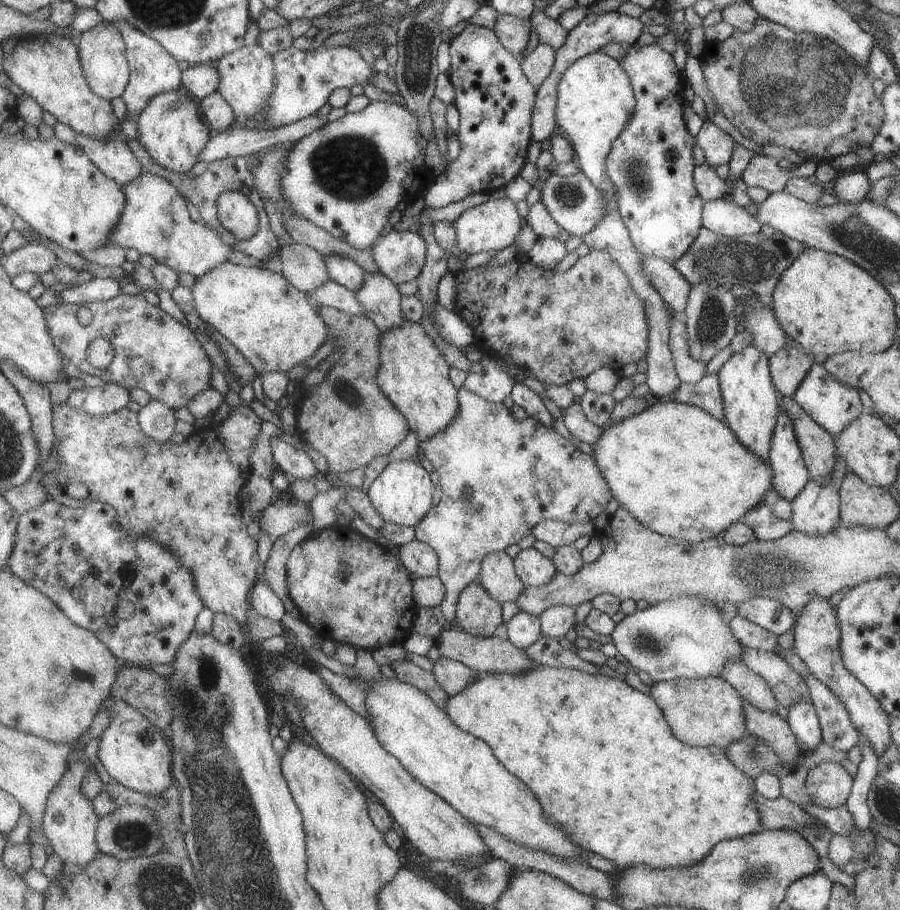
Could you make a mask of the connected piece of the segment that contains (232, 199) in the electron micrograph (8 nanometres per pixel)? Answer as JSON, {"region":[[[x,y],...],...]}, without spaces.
{"region":[[[229,190],[221,194],[217,202],[220,224],[237,240],[249,240],[259,232],[257,206],[245,194]]]}

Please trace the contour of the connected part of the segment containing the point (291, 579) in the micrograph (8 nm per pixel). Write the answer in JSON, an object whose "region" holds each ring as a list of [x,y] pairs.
{"region":[[[334,525],[323,531],[315,531],[295,546],[288,558],[288,584],[293,600],[307,621],[322,639],[349,644],[367,650],[375,650],[387,644],[404,644],[413,634],[418,604],[414,597],[414,576],[403,564],[400,555],[395,556],[384,545],[365,537],[354,528]]]}

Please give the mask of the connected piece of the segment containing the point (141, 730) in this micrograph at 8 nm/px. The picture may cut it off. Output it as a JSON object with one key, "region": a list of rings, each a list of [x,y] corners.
{"region":[[[114,695],[105,700],[103,708],[111,712],[111,725],[101,734],[99,738],[98,757],[111,779],[119,781],[127,788],[136,790],[141,794],[155,795],[159,797],[161,792],[165,792],[175,780],[173,780],[173,751],[169,737],[158,726],[155,726],[138,708],[133,708],[131,704],[116,698]]]}

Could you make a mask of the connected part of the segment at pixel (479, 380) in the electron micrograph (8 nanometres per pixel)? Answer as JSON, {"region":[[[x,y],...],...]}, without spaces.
{"region":[[[483,351],[480,363],[484,370],[468,374],[463,387],[491,402],[503,402],[512,394],[516,382],[503,370],[503,366],[499,366],[499,359],[498,356]]]}

